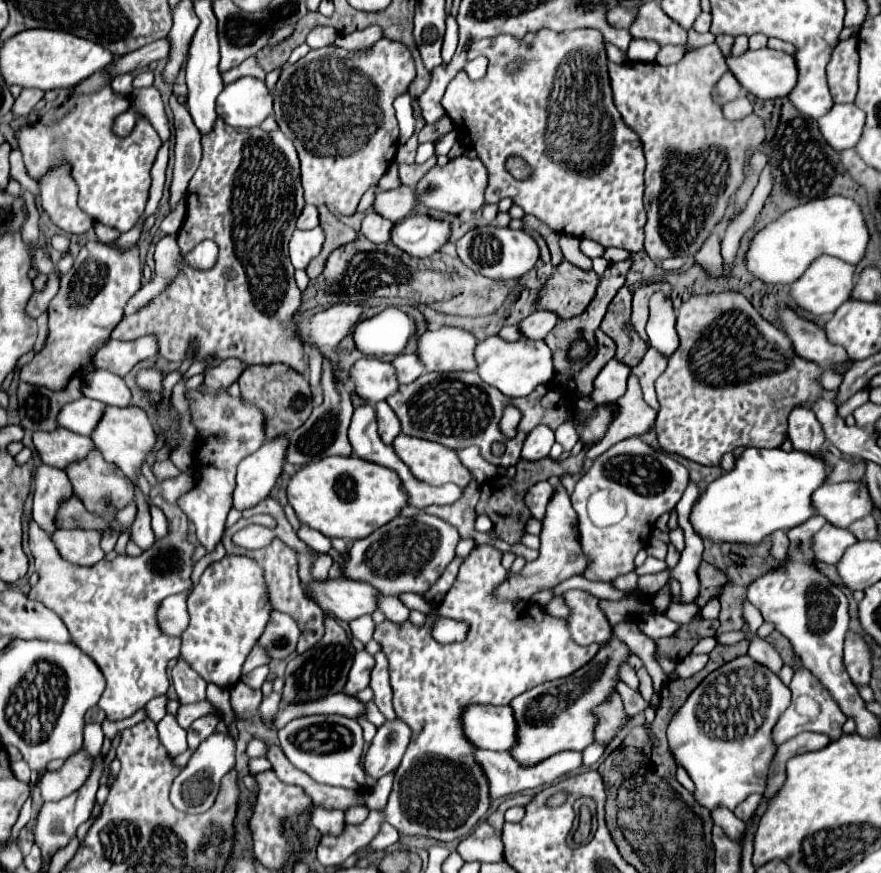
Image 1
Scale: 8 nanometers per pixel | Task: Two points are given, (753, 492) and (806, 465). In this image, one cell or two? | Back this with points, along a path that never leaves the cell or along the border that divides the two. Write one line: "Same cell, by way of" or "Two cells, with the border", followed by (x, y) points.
Same cell, by way of (792, 473)

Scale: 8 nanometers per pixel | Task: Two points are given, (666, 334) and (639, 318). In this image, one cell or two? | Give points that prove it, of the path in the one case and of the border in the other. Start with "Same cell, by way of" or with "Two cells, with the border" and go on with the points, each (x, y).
Two cells, with the border (651, 347), (646, 333), (646, 325), (649, 321), (649, 300), (658, 291), (663, 291), (670, 297)

